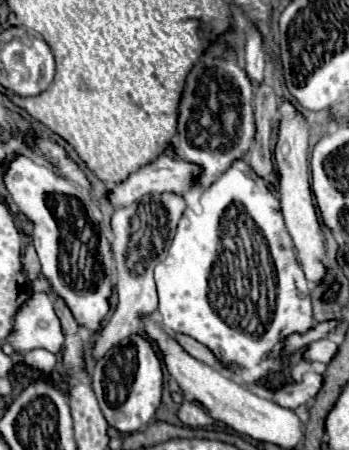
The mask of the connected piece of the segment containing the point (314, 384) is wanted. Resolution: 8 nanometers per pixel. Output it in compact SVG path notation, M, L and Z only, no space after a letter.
M305 372L303 378L301 378L301 382L287 382L281 388L271 390L273 402L277 402L283 408L295 410L301 404L313 402L313 398L317 396L321 384L323 384L323 376L321 374Z

